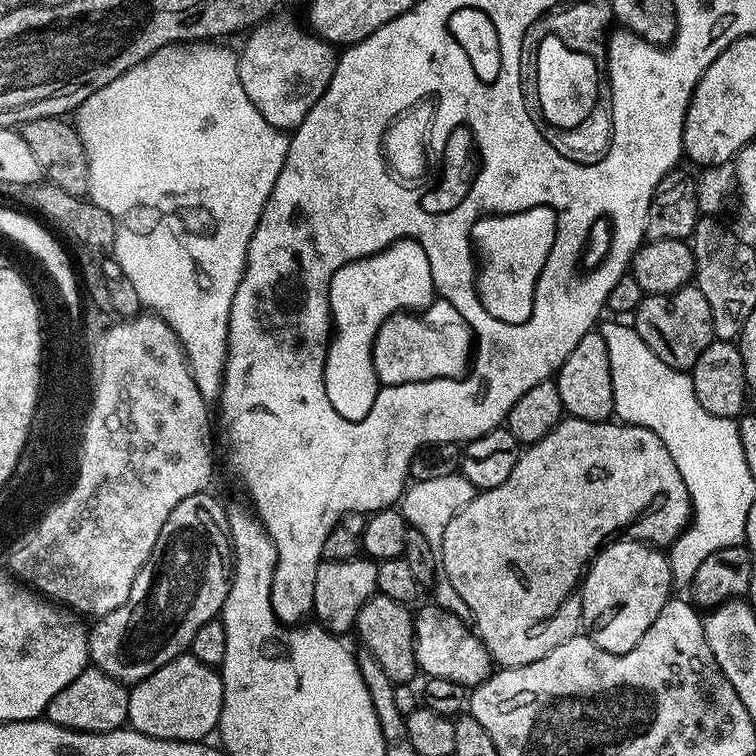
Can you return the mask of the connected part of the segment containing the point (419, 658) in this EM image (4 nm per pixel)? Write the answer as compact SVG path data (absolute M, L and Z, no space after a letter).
M432 602L429 608L424 608L414 616L412 625L414 630L414 654L416 655L416 667L425 677L450 678L450 682L458 682L465 686L475 686L488 679L494 671L494 661L488 652L488 647L483 640L465 621L450 614L446 609L441 608L439 603Z

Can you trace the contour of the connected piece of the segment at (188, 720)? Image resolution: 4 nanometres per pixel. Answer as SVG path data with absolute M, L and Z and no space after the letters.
M185 654L131 685L128 693L128 724L136 731L159 740L200 742L208 738L211 732L213 735L217 731L223 697L224 682L220 679L219 671Z

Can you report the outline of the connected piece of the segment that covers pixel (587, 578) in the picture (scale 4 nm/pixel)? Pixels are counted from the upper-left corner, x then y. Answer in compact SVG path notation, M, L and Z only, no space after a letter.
M614 540L596 552L594 559L588 564L586 571L583 573L582 583L579 585L578 591L580 597L584 600L582 602L582 628L588 637L592 639L594 646L598 646L610 654L626 654L626 650L634 650L634 646L638 646L638 642L646 634L648 627L658 618L662 606L666 606L666 602L673 595L674 585L672 583L672 575L670 574L670 562L667 555L659 547L646 544L643 540Z

